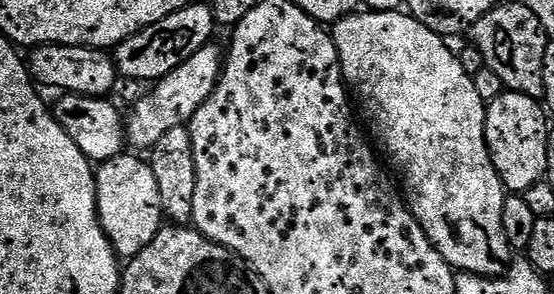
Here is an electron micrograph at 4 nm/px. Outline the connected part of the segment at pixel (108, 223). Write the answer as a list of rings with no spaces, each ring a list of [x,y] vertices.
[[[129,153],[99,164],[96,177],[96,214],[112,242],[117,256],[131,257],[142,253],[159,233],[165,218],[162,197],[158,197],[158,181],[154,181],[151,162],[135,159]]]

